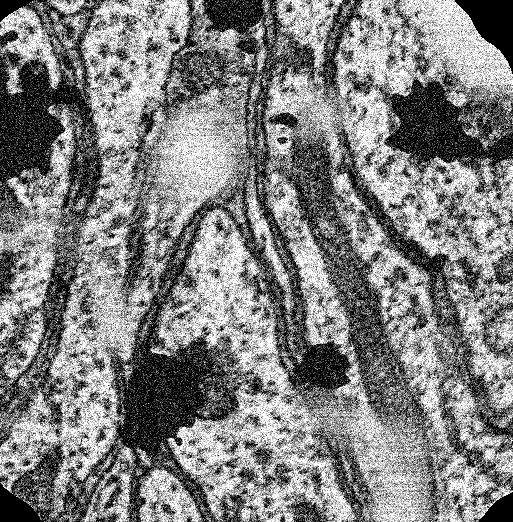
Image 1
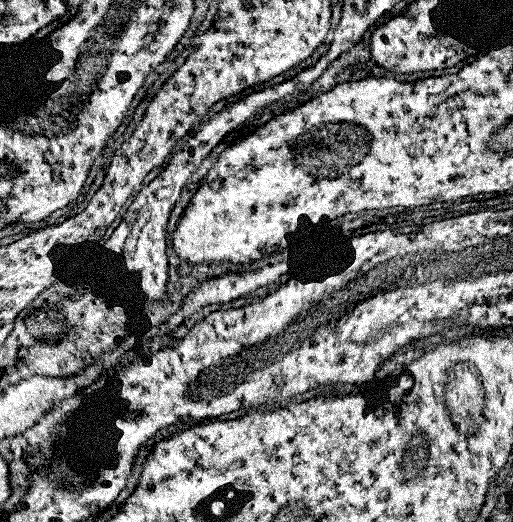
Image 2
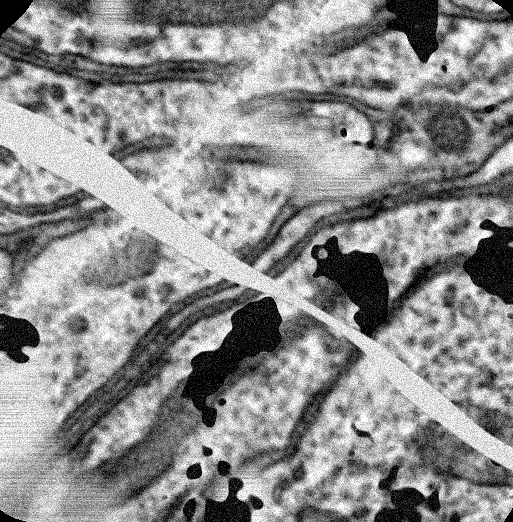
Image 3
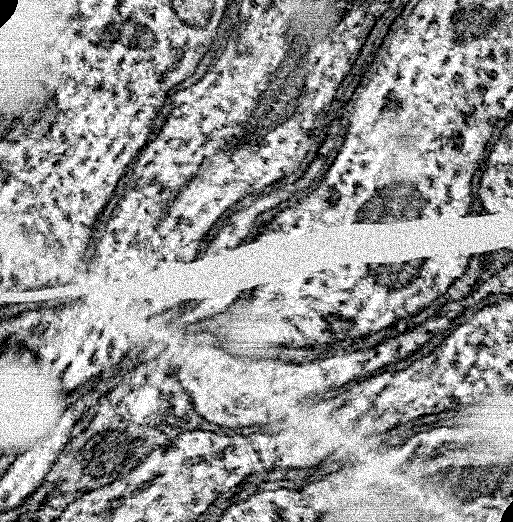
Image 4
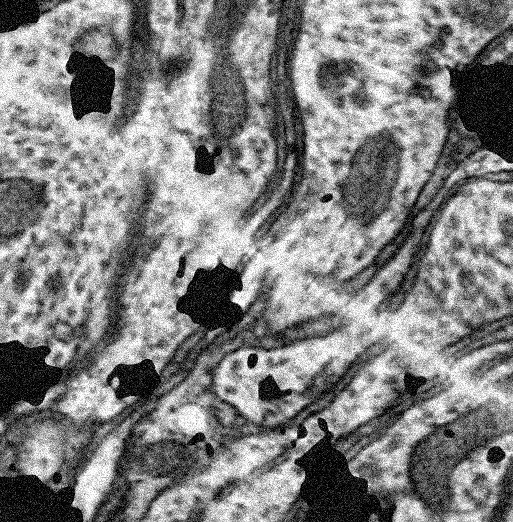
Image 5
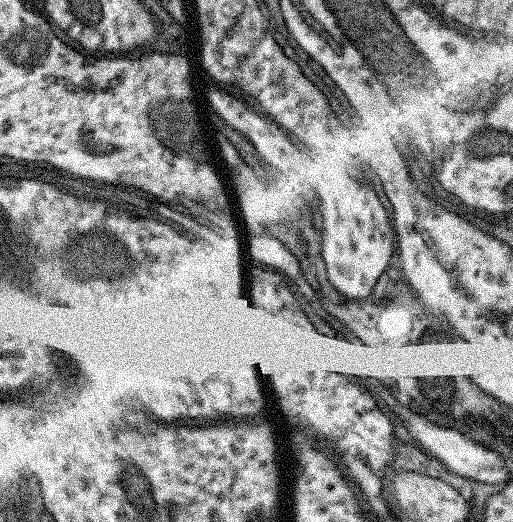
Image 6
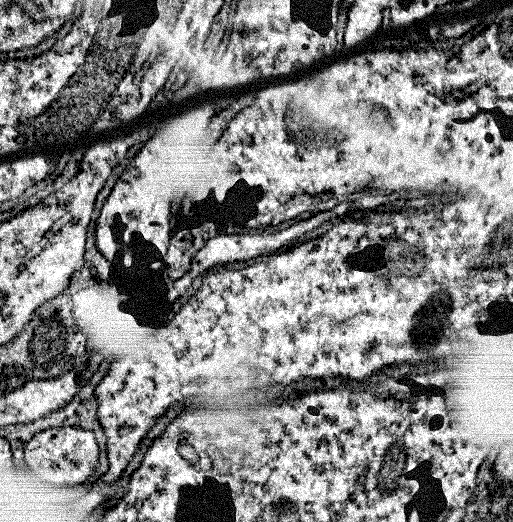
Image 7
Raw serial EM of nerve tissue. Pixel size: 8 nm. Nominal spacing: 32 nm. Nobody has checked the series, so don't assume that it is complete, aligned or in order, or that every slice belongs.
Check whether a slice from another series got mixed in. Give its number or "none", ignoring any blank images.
none

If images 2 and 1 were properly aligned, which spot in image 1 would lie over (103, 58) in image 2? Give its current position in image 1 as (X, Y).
(3, 287)

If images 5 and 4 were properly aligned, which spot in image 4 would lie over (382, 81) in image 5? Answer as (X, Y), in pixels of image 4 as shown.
(429, 126)

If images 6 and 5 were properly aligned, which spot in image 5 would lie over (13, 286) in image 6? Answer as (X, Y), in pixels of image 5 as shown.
(209, 15)

